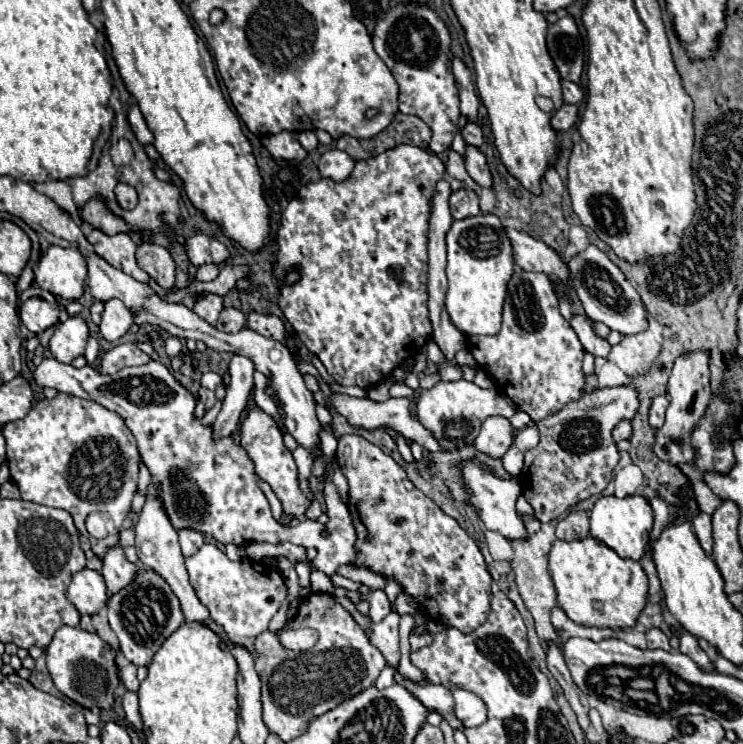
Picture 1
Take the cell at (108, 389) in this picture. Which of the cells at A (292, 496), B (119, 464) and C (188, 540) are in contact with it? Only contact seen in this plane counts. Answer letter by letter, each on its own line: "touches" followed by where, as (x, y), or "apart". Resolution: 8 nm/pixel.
A: touches (249, 459)
B: touches (111, 411)
C: touches (192, 528)

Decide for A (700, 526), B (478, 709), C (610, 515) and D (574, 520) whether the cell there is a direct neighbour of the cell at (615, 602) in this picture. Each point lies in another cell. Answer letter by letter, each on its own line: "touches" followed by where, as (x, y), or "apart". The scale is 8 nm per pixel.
A: apart
B: apart
C: touches (613, 549)
D: touches (573, 538)

